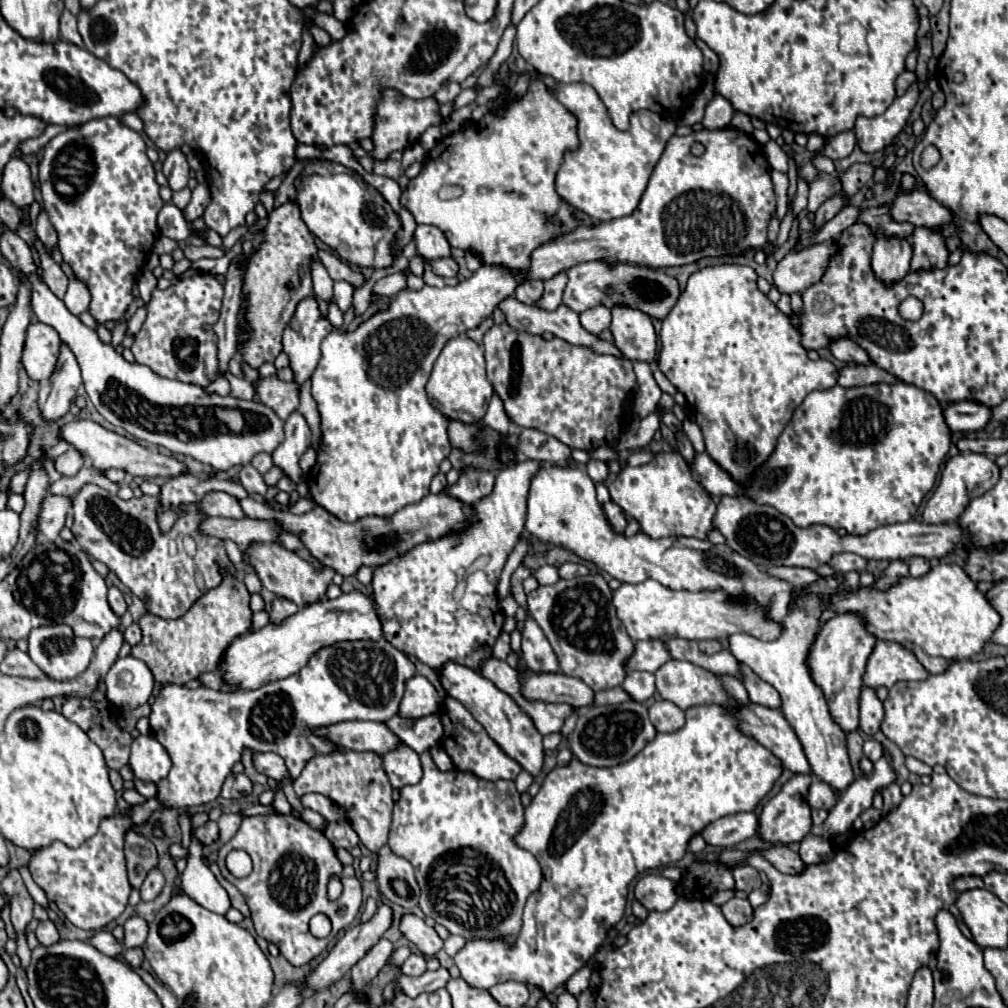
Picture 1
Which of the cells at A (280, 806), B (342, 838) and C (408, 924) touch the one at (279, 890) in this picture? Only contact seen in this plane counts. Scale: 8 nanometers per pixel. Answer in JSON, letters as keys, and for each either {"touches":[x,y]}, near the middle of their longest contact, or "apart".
{"A":{"touches":[282,813]},"B":{"touches":[329,840]},"C":"apart"}

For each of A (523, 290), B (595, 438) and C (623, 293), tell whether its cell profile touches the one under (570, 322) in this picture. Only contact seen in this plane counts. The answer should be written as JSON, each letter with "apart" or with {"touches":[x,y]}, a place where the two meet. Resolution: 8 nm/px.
{"A":{"touches":[522,301]},"B":{"touches":[587,348]},"C":{"touches":[570,307]}}

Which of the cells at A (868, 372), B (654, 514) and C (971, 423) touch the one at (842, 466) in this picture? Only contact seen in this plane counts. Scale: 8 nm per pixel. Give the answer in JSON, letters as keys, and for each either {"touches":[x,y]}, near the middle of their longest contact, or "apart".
{"A":{"touches":[867,385]},"B":{"touches":[698,481]},"C":{"touches":[946,423]}}

